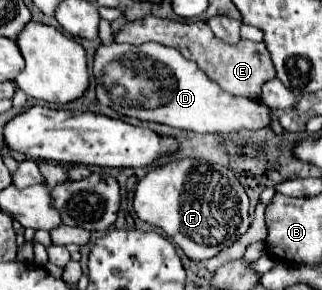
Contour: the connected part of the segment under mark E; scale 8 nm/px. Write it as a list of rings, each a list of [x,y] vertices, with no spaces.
[[[142,17],[136,21],[126,21],[126,25],[120,27],[120,31],[114,35],[116,43],[132,43],[142,45],[148,41],[174,47],[184,57],[196,61],[200,69],[216,81],[224,91],[232,95],[242,95],[248,99],[260,99],[262,83],[274,77],[274,65],[270,61],[270,53],[266,53],[264,43],[254,43],[248,39],[240,39],[236,45],[228,45],[222,39],[218,39],[206,21],[194,21],[194,23],[178,23],[170,19],[158,19],[158,17]]]

